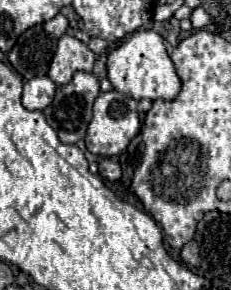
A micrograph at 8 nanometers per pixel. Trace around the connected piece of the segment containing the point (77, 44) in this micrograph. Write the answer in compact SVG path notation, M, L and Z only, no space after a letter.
M65 33L59 39L47 75L55 85L65 85L71 81L75 71L91 71L93 65L95 65L95 53L83 41Z

